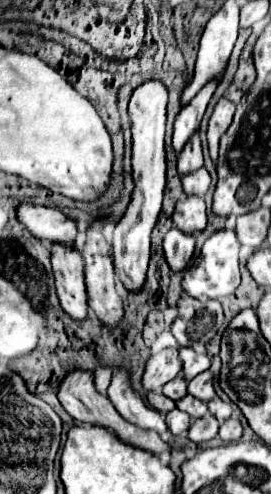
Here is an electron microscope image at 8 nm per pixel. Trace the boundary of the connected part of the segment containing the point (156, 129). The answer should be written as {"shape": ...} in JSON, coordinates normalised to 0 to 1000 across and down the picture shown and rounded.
{"shape":[[[542,160],[520,168],[476,204],[476,241],[491,269],[491,391],[454,439],[417,468],[417,528],[439,565],[469,589],[506,589],[542,553],[557,468],[594,431],[609,391],[609,245],[616,245],[616,176],[594,160]]]}

